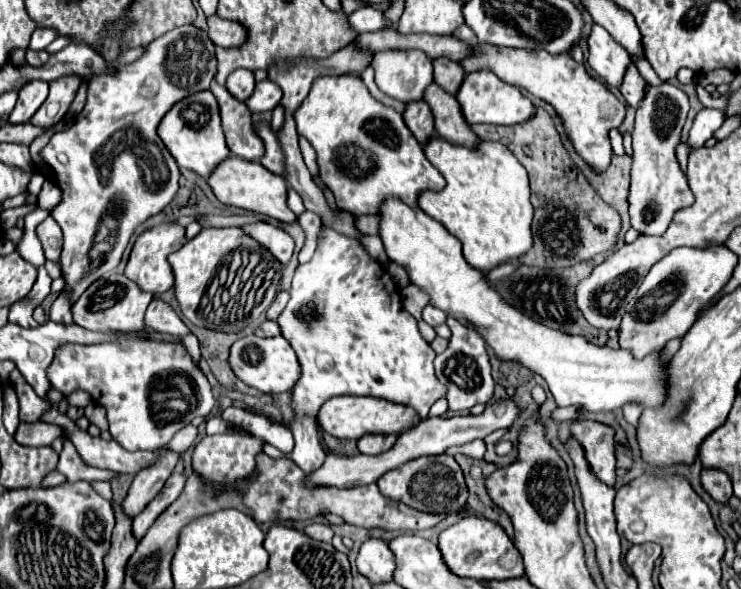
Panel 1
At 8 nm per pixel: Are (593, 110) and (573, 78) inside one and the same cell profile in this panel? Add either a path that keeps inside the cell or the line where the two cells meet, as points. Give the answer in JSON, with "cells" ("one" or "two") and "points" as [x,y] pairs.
{"cells":"one","points":[[578,98]]}

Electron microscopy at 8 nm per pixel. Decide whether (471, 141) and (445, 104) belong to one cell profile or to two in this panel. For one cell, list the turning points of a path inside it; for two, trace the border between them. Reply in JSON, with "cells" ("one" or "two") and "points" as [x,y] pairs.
{"cells":"one","points":[[457,121]]}

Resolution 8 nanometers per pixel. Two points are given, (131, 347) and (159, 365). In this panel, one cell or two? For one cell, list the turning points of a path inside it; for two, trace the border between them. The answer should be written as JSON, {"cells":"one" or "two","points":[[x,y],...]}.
{"cells":"one","points":[[144,359]]}

